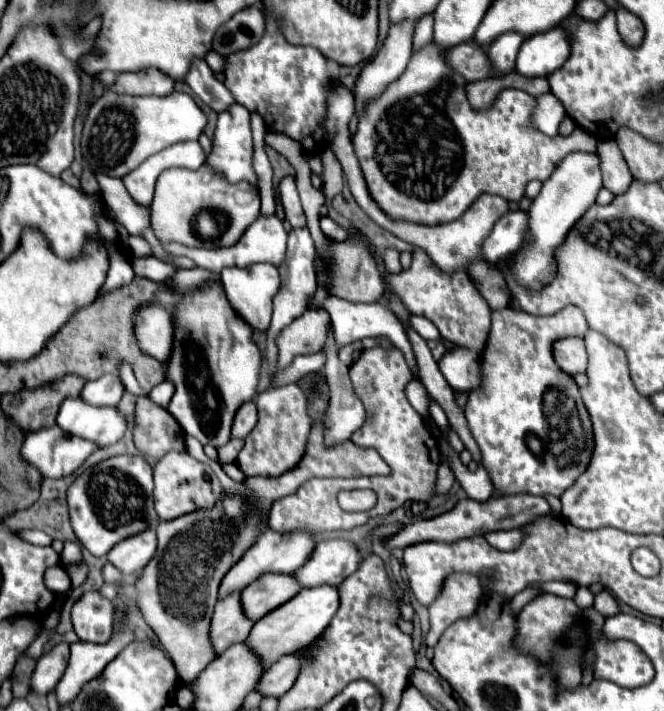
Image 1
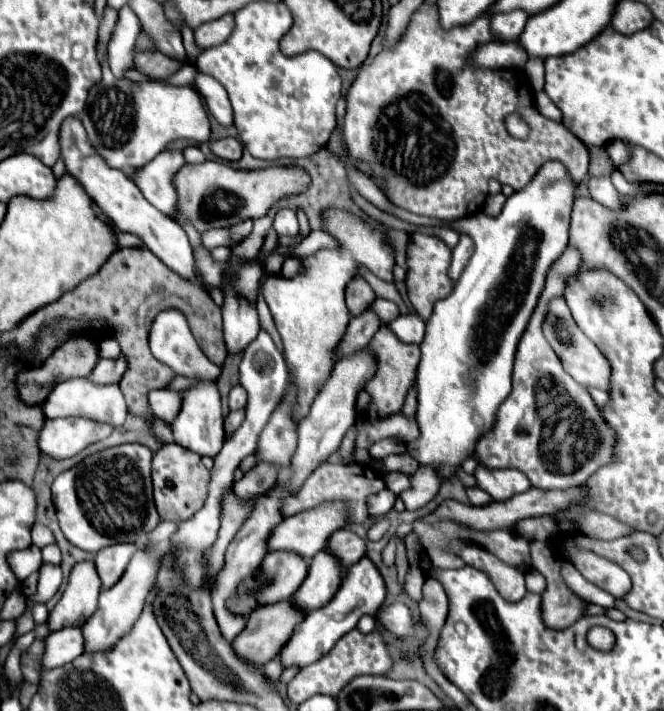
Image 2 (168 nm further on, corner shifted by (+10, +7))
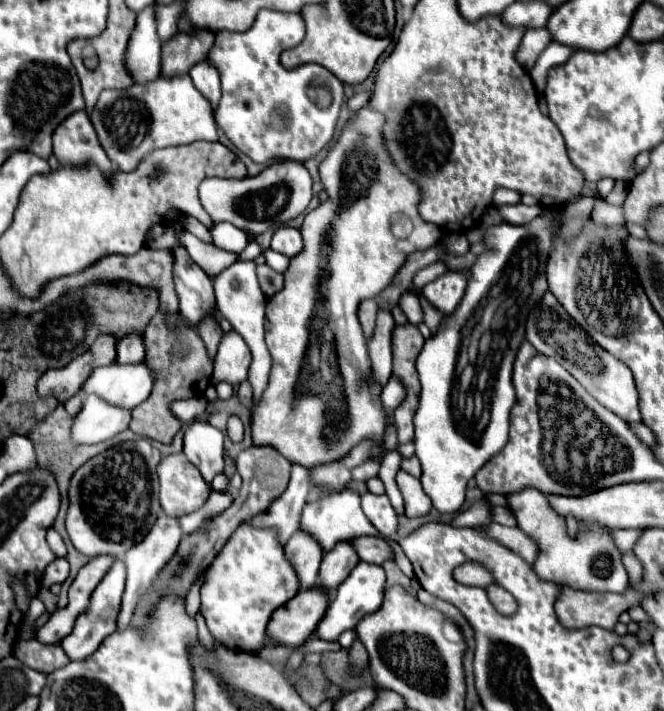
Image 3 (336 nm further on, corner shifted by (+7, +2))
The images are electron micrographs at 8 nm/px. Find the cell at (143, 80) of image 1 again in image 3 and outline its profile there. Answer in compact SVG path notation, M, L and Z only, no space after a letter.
M195 28L193 34L177 32L177 36L163 42L161 74L163 76L187 74L191 66L207 58L213 40L215 40L215 32L203 28Z

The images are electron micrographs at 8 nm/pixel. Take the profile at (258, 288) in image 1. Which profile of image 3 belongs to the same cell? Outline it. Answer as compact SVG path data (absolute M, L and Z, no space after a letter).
M229 332L221 338L219 352L215 356L215 370L211 384L217 386L219 382L229 382L231 386L243 382L247 378L251 354L247 344L237 332Z

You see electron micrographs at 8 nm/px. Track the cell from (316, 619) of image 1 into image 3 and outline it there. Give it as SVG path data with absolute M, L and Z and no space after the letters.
M339 542L335 550L323 556L317 584L321 588L327 588L327 592L337 590L337 586L349 576L349 572L357 566L357 562L359 562L359 556L355 554L355 548L351 546L351 542Z

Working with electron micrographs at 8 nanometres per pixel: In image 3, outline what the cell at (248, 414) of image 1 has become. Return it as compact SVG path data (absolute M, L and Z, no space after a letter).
M247 380L239 384L239 388L237 388L237 396L239 396L241 404L245 404L245 406L251 406L251 404L253 404L253 390L251 390L251 384L249 384Z

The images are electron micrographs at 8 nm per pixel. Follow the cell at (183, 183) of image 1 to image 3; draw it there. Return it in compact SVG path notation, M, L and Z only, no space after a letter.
M291 160L271 164L253 178L207 178L199 186L201 204L209 212L213 222L229 222L241 230L249 230L253 236L297 218L307 208L311 196L311 176L305 168L305 162Z

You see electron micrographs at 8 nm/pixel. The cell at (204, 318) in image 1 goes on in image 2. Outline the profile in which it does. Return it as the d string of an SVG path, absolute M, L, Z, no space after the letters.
M194 379L194 387L184 389L180 395L182 395L182 407L176 419L172 421L174 441L190 451L214 457L222 449L222 443L224 443L222 401L220 401L220 391L218 391L218 381Z

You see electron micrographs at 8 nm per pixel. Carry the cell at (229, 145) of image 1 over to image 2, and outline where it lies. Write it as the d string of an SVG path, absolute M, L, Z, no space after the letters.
M198 73L196 75L196 89L202 93L202 97L204 97L206 105L208 105L208 111L214 115L214 119L220 125L224 125L224 127L234 125L230 99L226 95L226 89L216 79Z

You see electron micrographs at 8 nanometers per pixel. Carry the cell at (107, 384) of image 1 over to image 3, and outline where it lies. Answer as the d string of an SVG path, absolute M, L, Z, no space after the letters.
M127 334L127 338L121 338L117 342L117 362L129 364L129 362L141 362L141 360L145 360L143 334Z

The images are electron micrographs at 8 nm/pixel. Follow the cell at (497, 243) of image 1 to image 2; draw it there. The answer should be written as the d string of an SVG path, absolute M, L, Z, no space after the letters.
M460 233L460 241L458 241L456 249L452 251L452 265L450 265L450 277L454 281L462 275L470 257L472 257L472 239L466 233Z

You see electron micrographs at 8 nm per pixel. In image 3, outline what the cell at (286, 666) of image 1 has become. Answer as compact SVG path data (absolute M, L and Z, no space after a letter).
M359 562L351 570L349 578L345 578L345 582L333 592L331 604L327 608L327 614L323 616L323 620L317 626L317 634L323 640L337 640L337 636L341 632L355 628L357 622L365 614L379 610L379 606L383 602L383 592L385 592L385 572L383 572L383 568L377 566L377 564L371 564L371 562Z

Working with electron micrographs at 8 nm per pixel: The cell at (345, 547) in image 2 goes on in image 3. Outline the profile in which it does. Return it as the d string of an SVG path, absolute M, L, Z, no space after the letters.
M367 536L367 538L355 538L353 546L359 554L361 560L365 562L373 562L373 564L383 564L387 560L395 558L395 552L391 548L391 544L381 538L381 536Z

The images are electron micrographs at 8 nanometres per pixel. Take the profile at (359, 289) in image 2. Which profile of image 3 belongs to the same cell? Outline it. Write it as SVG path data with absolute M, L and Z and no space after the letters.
M365 300L361 306L359 306L359 322L361 322L361 328L363 328L363 334L365 338L369 340L373 330L375 330L375 316L377 316L377 302L375 300Z

